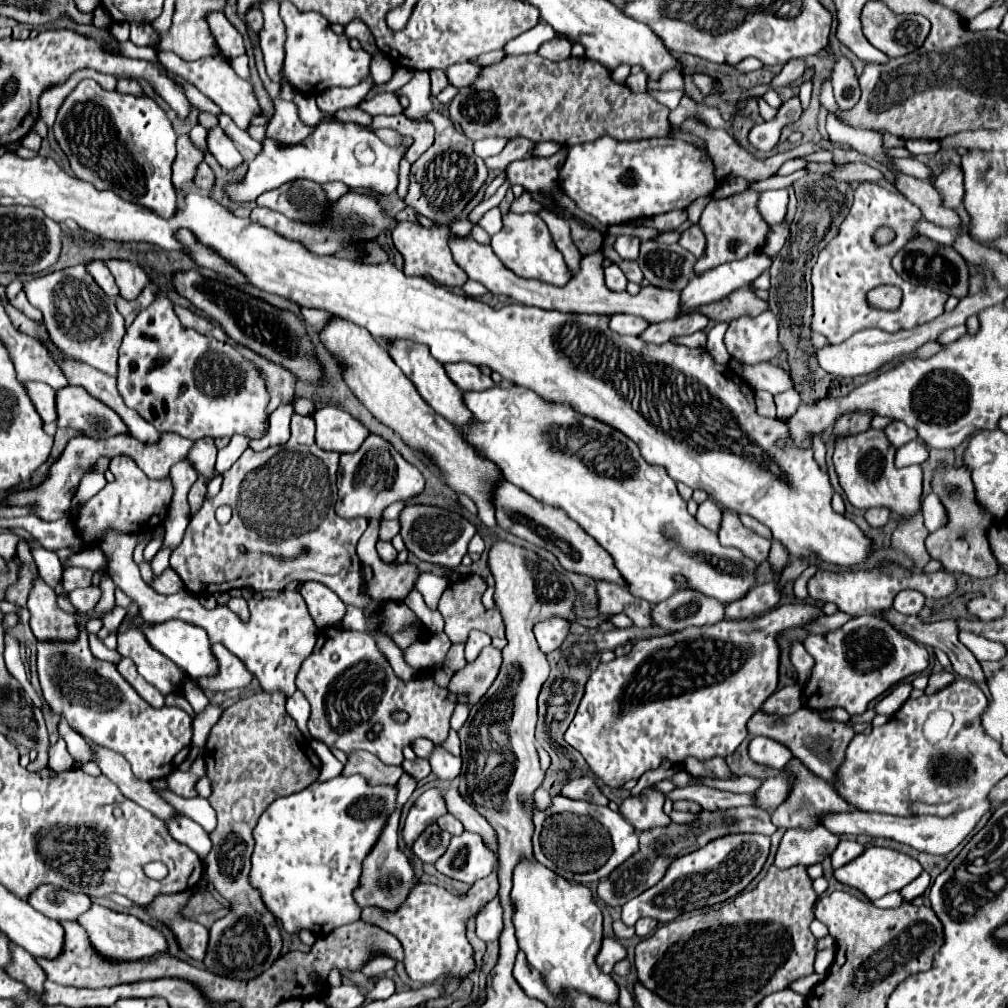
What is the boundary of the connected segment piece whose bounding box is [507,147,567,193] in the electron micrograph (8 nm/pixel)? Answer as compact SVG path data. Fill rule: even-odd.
M559 149L551 157L531 157L523 161L513 161L507 167L507 181L511 185L523 185L527 191L549 191L557 185L559 167L567 157L567 149Z

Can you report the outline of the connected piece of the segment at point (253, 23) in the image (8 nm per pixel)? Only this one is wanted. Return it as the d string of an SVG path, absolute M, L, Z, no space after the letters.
M255 5L255 7L247 13L247 23L249 23L249 27L251 27L253 31L261 31L261 27L263 27L263 13L261 13L259 5Z

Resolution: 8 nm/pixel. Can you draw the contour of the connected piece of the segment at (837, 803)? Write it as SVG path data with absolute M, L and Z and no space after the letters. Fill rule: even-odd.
M791 759L791 763L783 771L787 771L791 775L793 783L791 783L791 795L787 795L783 805L779 805L771 815L771 821L777 827L807 829L807 827L821 825L819 815L825 815L827 811L859 811L859 809L851 807L851 803L847 803L827 781L823 781L823 779L815 777L811 771L807 771L807 767L803 767L803 763L799 763L797 759Z

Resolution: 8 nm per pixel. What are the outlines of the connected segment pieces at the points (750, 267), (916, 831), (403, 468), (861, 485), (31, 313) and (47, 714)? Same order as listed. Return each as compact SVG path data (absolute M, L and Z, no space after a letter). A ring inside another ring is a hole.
M765 253L747 255L741 261L723 263L699 277L695 277L683 289L683 315L689 311L713 303L715 299L723 299L723 295L747 287L757 275L771 267L771 257Z
M985 799L979 805L973 805L965 811L953 813L945 819L941 817L893 817L885 813L831 813L823 817L823 827L827 827L831 833L851 833L851 835L867 835L867 837L885 837L899 843L905 843L917 851L933 853L933 855L947 855L951 849L955 849L975 827L975 823L981 819L981 815L991 809L991 803Z
M369 435L355 453L343 453L337 473L339 499L335 511L341 517L367 517L381 519L383 511L401 499L419 495L425 487L423 475L407 463L395 447L379 435Z
M867 429L855 437L845 437L835 443L833 463L839 475L839 483L849 499L849 503L857 509L873 509L887 507L901 519L913 517L921 511L921 467L895 467L893 463L895 447L891 447L889 439L883 431Z
M19 291L19 295L17 295L15 299L11 299L11 303L13 303L19 311L23 311L29 319L35 319L35 321L43 319L43 317L41 317L41 311L39 311L39 309L35 309L35 307L27 301L27 297L23 295L23 291Z
M44 706L42 711L44 714L46 727L51 736L51 737L49 737L49 739L51 741L51 746L53 746L58 740L59 734L58 734L58 730L57 730L57 724L60 721L60 717L53 715L48 706Z

